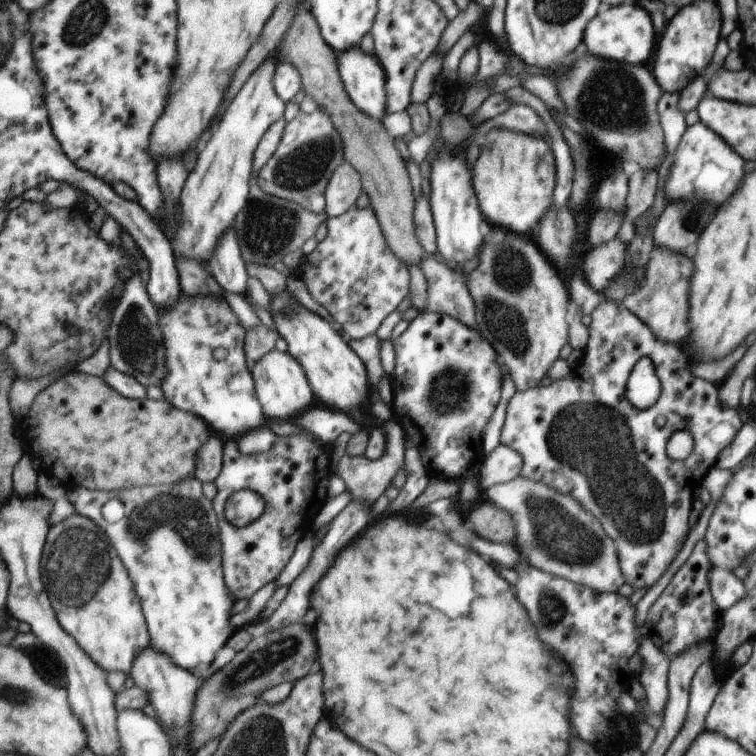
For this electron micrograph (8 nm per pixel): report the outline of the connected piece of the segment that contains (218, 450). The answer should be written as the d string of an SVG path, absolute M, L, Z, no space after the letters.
M212 433L210 439L196 454L196 478L201 482L215 482L224 461L225 440L220 434Z

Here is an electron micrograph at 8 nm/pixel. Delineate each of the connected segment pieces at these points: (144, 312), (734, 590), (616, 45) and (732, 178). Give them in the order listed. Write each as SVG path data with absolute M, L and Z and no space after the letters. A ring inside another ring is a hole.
M135 274L125 286L125 294L113 314L108 330L108 342L110 344L109 357L113 368L133 376L145 388L159 384L166 377L166 346L163 331L159 328L159 314L139 274Z
M709 567L706 572L708 589L718 613L744 597L740 578L723 567Z
M629 2L612 7L603 7L605 10L597 12L597 18L589 22L589 30L585 30L585 48L595 56L613 58L619 62L641 64L647 60L653 48L653 24L649 14L643 7L631 5Z
M698 121L683 131L673 156L669 157L662 170L656 196L660 196L661 200L664 197L673 201L686 198L693 202L699 199L719 204L743 180L744 161L716 131Z

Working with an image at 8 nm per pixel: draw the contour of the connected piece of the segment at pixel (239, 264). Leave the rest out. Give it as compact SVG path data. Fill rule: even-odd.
M231 228L220 238L219 248L209 262L209 269L213 268L214 278L227 292L242 296L243 293L247 293L249 280L245 263L236 230Z

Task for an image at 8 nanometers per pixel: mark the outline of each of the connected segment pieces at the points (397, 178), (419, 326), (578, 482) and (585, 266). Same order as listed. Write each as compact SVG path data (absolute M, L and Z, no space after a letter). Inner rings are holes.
M304 3L298 9L295 22L282 39L278 54L279 62L287 61L300 70L305 95L315 98L320 108L332 115L341 135L344 160L359 173L362 190L370 200L370 207L395 258L405 266L415 264L418 267L427 254L416 237L416 230L413 230L413 196L405 166L383 125L362 112L349 98L342 82L337 52L325 42L320 24L309 5Z
M419 312L413 320L409 321L405 331L392 342L392 345L394 348L394 369L389 379L392 390L392 400L389 403L392 406L393 419L403 426L405 439L411 441L417 448L426 476L431 478L441 475L445 476L445 478L451 478L455 482L454 476L457 476L463 468L466 469L469 464L475 464L479 460L481 430L487 424L493 408L499 402L499 378L502 378L501 366L499 366L499 360L497 360L499 356L495 354L495 348L492 343L485 339L479 331L472 327L466 327L464 323L460 323L449 315L434 312Z
M606 299L604 303L599 304L599 306L593 310L590 314L590 318L591 322L589 322L588 326L588 337L586 344L582 346L582 355L574 367L569 367L569 374L567 374L565 378L552 380L547 386L534 386L531 389L525 389L521 392L516 390L511 398L509 398L505 409L504 423L500 430L499 442L508 449L517 452L521 457L522 463L517 476L531 481L542 482L548 487L553 488L553 490L561 492L561 494L573 494L573 499L575 499L585 511L591 512L591 514L599 520L604 533L615 543L617 560L623 574L624 583L628 584L635 592L637 592L637 590L645 590L646 592L650 586L653 586L653 584L661 578L661 574L667 570L667 566L671 564L671 561L675 558L675 554L679 552L679 549L686 539L689 532L688 518L691 512L691 488L695 488L695 486L701 484L701 480L703 480L707 468L713 466L713 462L715 462L715 457L719 454L719 450L733 440L735 432L739 430L739 416L737 416L733 410L719 408L717 398L715 398L717 390L715 390L707 380L695 378L695 376L687 370L687 364L689 364L689 362L687 362L687 356L681 352L679 344L663 342L655 338L652 331L649 330L649 327L627 309L619 307L616 302ZM640 358L648 358L651 361L655 376L660 384L657 400L655 400L651 406L644 409L635 408L625 398L624 393L630 369ZM676 430L687 430L693 437L693 448L689 456L683 460L671 460L667 458L664 451L667 439Z
M613 236L605 243L590 246L585 253L581 270L586 283L593 292L602 292L611 279L621 272L624 265L624 254L627 243Z

